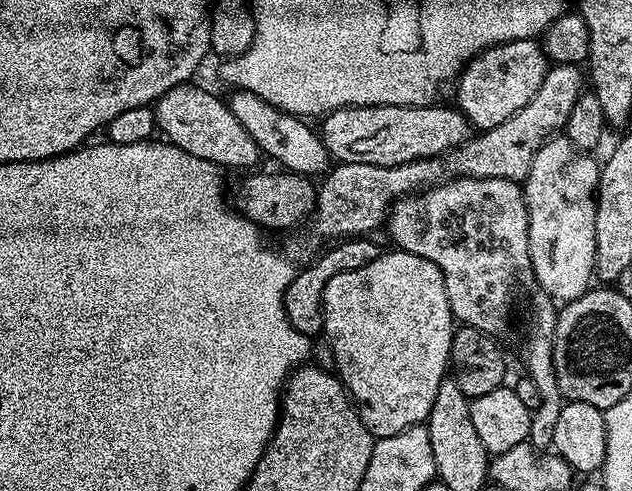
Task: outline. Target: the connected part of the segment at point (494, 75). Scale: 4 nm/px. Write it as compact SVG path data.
M536 40L505 41L502 45L492 45L469 60L455 82L457 88L456 108L468 119L474 130L484 131L499 127L503 119L511 119L515 111L531 103L535 91L539 91L551 62L545 50Z

